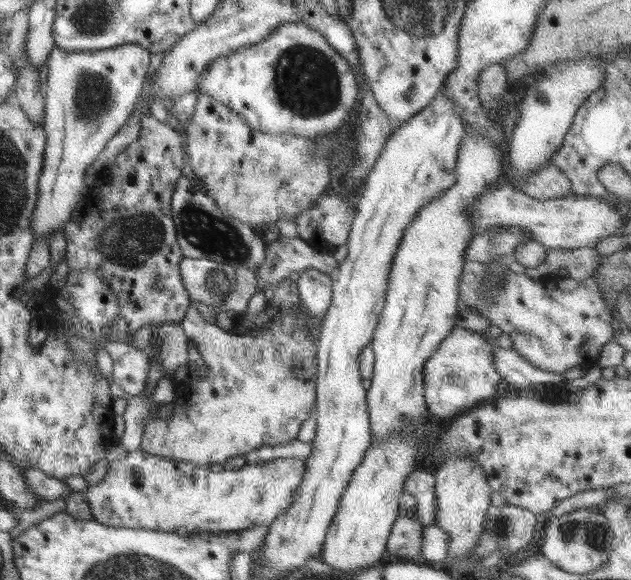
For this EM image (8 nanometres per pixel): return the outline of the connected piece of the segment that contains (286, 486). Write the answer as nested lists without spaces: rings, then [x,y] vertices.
[[[133,450],[123,459],[109,462],[107,473],[96,485],[88,485],[84,498],[92,511],[92,519],[111,527],[145,528],[161,531],[178,529],[201,529],[213,533],[236,532],[247,529],[250,525],[269,525],[281,515],[294,500],[294,493],[301,483],[305,462],[296,458],[273,458],[263,464],[246,464],[239,469],[210,471],[196,465],[159,457]]]

